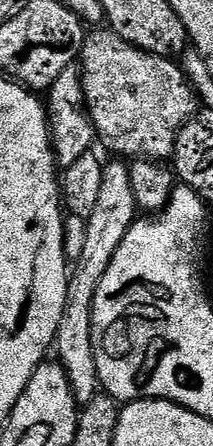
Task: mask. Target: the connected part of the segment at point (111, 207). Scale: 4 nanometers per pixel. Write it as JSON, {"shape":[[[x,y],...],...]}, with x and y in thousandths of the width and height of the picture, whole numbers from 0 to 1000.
{"shape":[[[512,361],[507,374],[488,381],[460,457],[404,489],[413,520],[394,529],[376,581],[362,587],[352,581],[319,617],[310,691],[291,700],[291,726],[272,735],[254,769],[258,791],[282,791],[277,809],[319,836],[362,904],[376,906],[423,899],[479,865],[460,776],[441,765],[441,706],[455,702],[441,691],[441,664],[460,655],[460,637],[479,637],[479,619],[498,619],[498,601],[516,601],[516,583],[535,583],[535,565],[554,565],[554,547],[592,538],[592,520],[610,520],[643,487],[638,415],[620,408],[606,365]]]}

